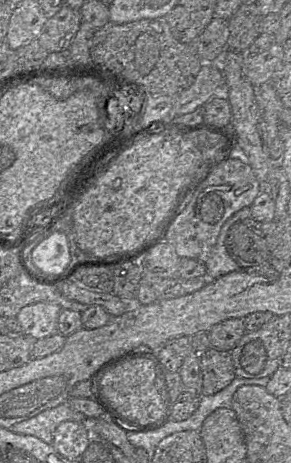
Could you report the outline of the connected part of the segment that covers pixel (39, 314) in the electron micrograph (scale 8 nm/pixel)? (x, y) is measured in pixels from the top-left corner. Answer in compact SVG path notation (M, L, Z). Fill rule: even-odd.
M38 302L23 307L16 319L24 335L32 340L40 340L58 331L58 317L62 310L56 303Z

